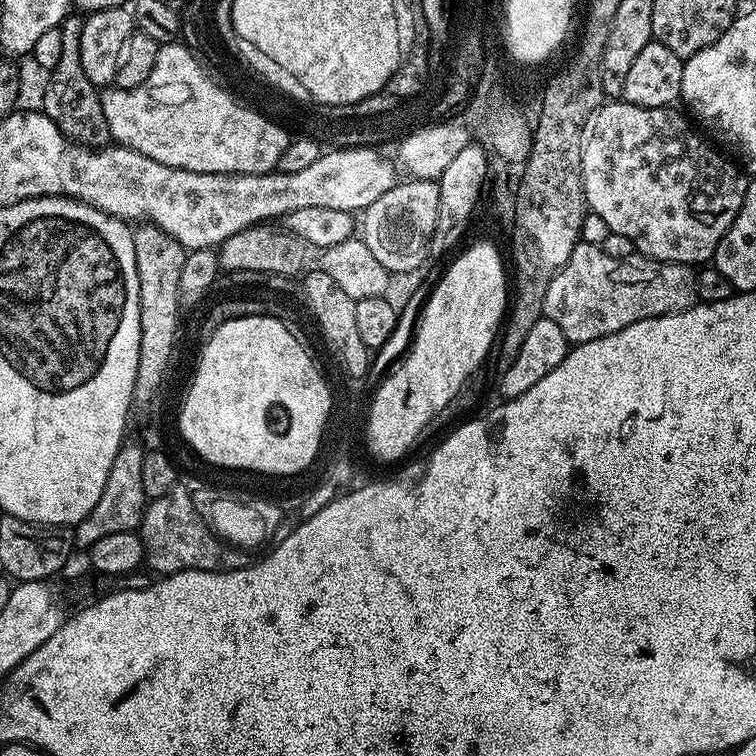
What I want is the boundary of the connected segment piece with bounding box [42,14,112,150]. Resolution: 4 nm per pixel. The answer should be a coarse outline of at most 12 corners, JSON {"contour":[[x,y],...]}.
{"contour":[[85,17],[59,27],[42,111],[65,139],[96,150],[112,135],[80,65]]}

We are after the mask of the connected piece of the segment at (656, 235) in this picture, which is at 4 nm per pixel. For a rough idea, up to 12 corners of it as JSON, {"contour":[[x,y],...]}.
{"contour":[[605,102],[590,211],[654,260],[711,261],[749,177],[675,107]]}

